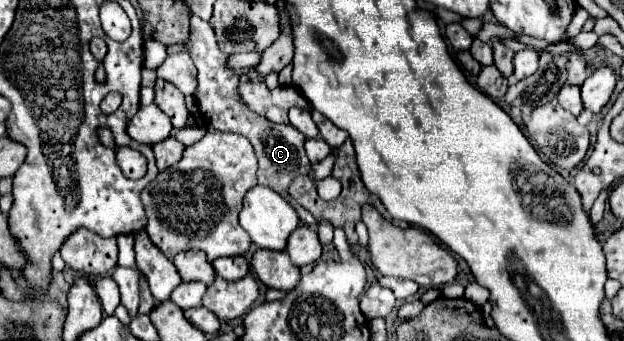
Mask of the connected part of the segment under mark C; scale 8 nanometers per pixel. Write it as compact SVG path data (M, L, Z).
M191 16L189 42L183 46L167 48L167 54L185 52L185 50L191 52L191 60L199 72L197 74L199 88L197 88L195 98L199 102L199 112L203 114L207 124L211 124L215 130L221 130L221 132L235 132L235 134L245 136L253 144L253 150L259 160L257 182L273 188L283 198L287 198L287 178L303 176L303 174L309 174L309 170L311 170L311 164L309 164L309 160L305 156L305 148L303 148L305 136L291 124L273 124L271 120L247 110L247 106L243 106L239 102L239 96L237 96L239 76L233 70L225 70L227 54L223 54L217 48L215 32L213 32L211 24L201 20L199 16Z

